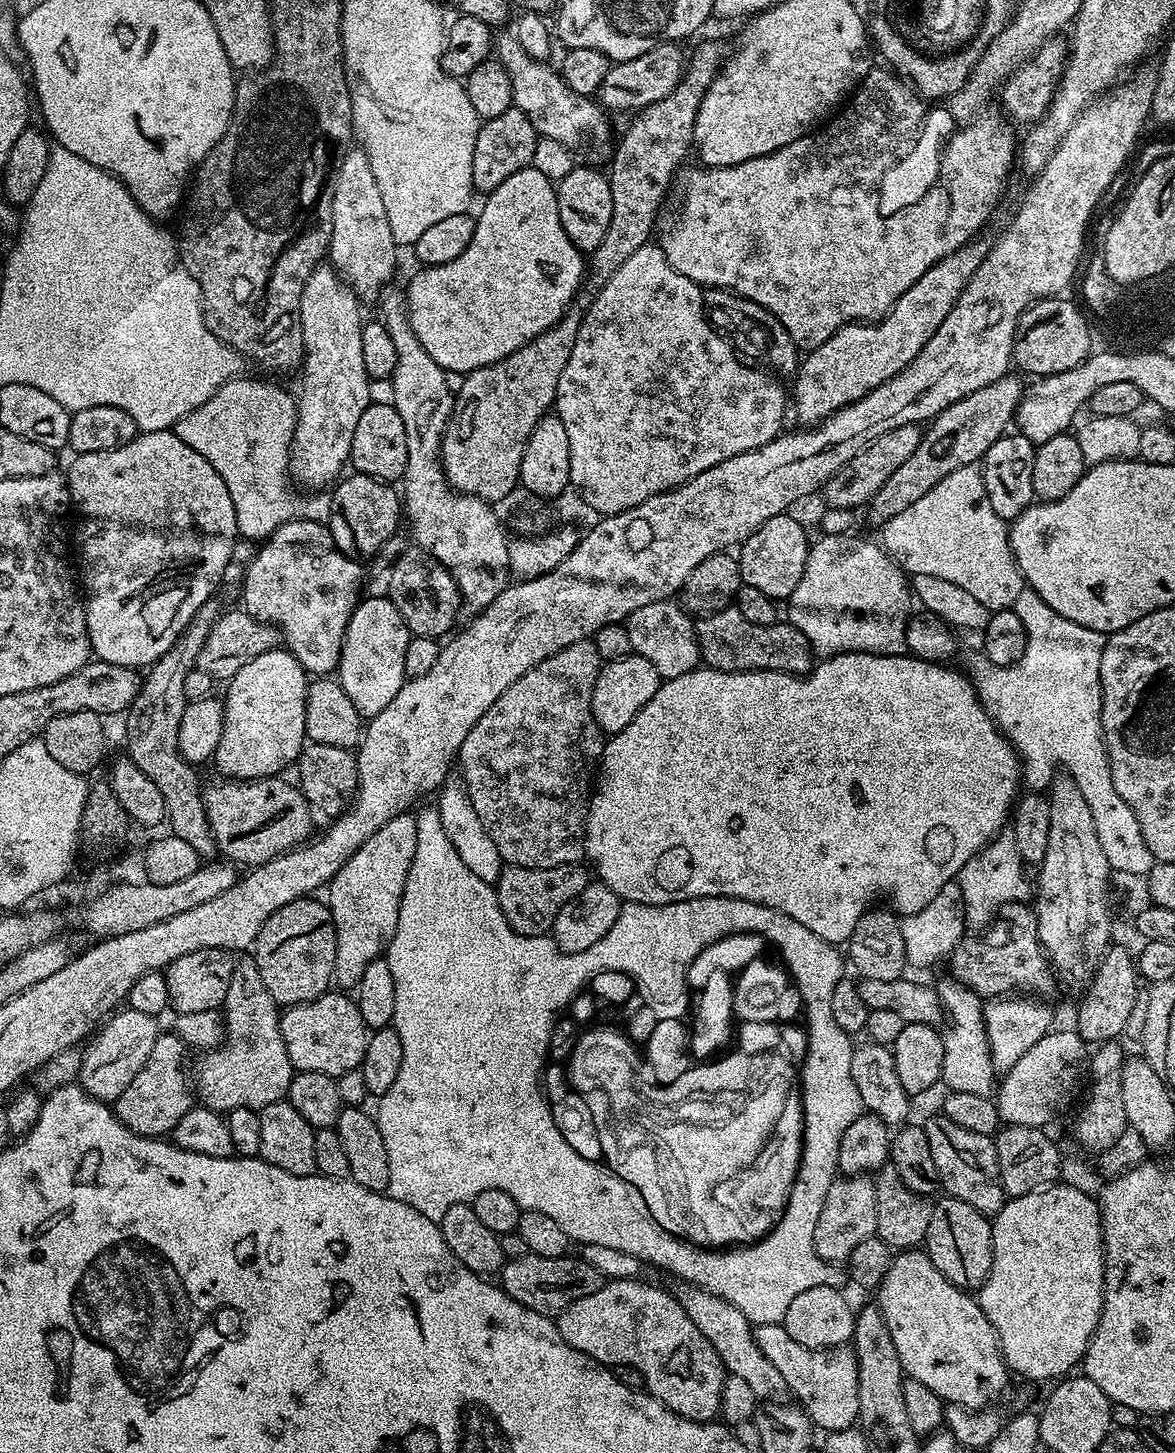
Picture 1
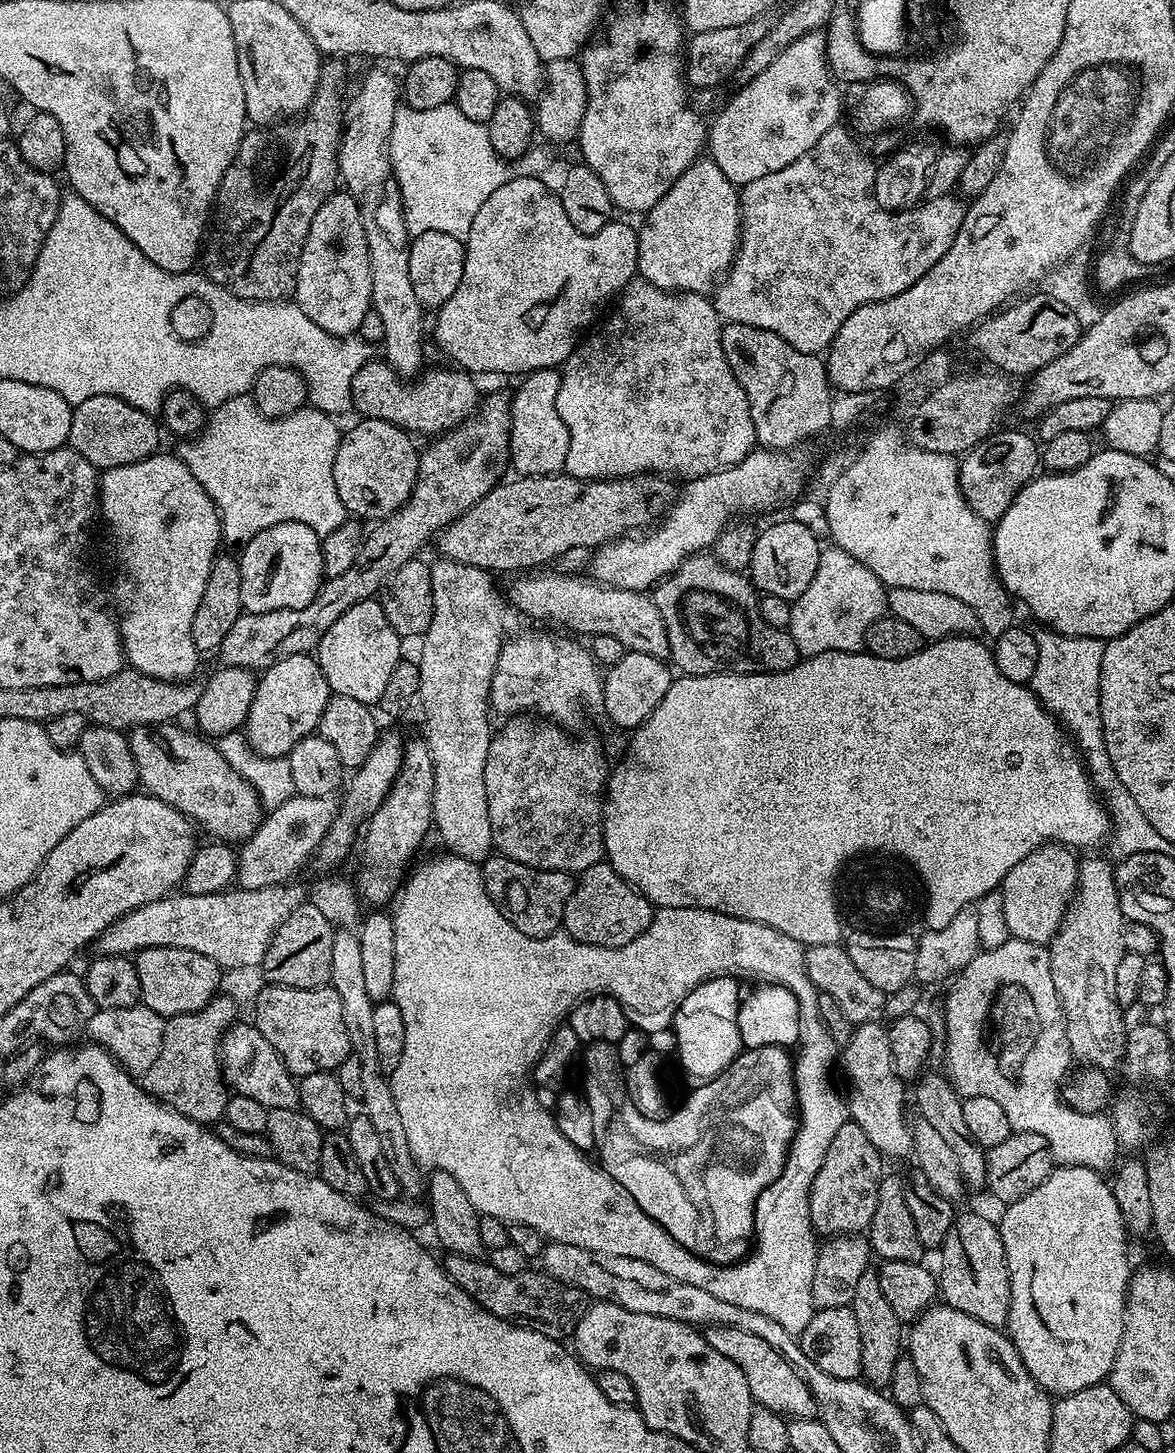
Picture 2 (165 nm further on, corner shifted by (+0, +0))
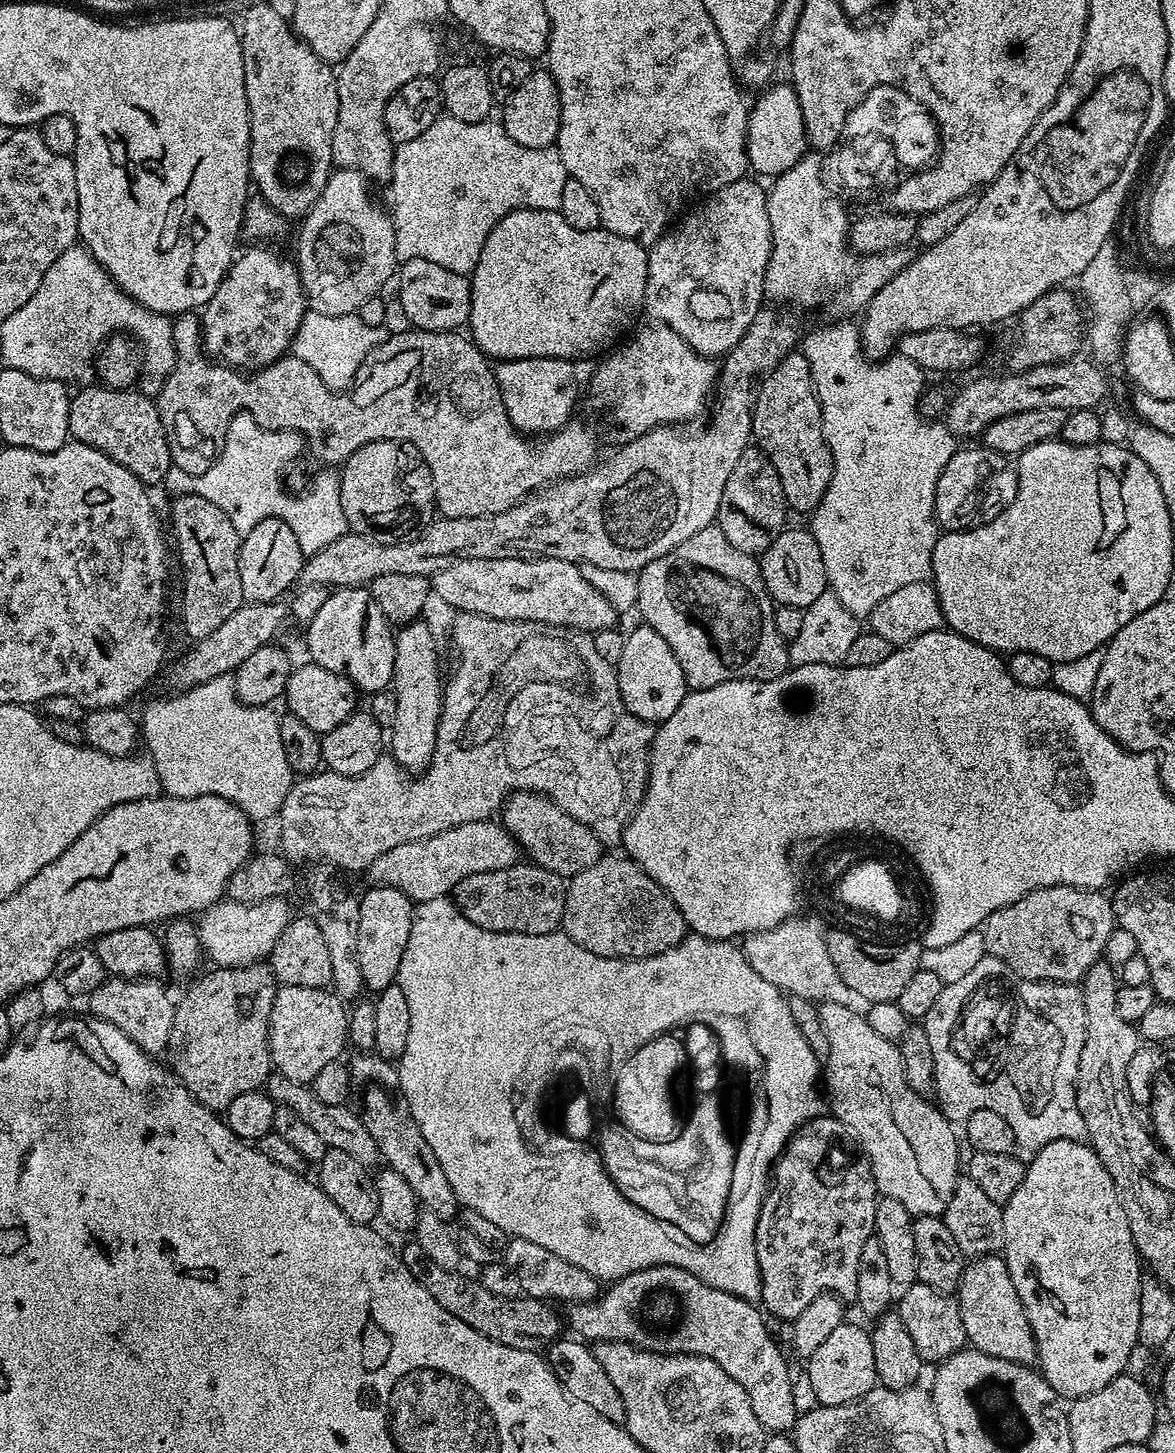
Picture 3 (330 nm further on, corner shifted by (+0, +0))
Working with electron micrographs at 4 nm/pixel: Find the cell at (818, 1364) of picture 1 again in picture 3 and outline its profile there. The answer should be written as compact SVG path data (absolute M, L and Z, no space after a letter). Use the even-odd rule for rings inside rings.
M650 1266L646 1270L626 1274L605 1288L608 1289L605 1292L603 1289L599 1298L572 1304L568 1316L566 1312L567 1327L569 1324L577 1332L577 1337L588 1342L625 1340L628 1344L636 1344L647 1352L660 1352L663 1356L677 1356L685 1352L687 1356L710 1358L718 1362L718 1366L722 1366L722 1370L726 1370L726 1374L730 1374L730 1378L734 1378L742 1390L746 1390L746 1398L750 1398L750 1407L754 1409L754 1415L758 1417L765 1433L788 1434L795 1429L798 1407L796 1392L792 1389L792 1376L788 1373L788 1364L779 1346L772 1341L764 1325L765 1317L761 1309L753 1301L726 1294L726 1290L714 1290L706 1286L702 1278L694 1278L694 1274L678 1266Z

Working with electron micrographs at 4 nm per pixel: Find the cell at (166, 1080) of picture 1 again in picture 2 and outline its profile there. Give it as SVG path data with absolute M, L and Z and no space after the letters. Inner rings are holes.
M217 994L205 1008L190 1014L169 1016L164 1022L164 1041L154 1066L143 1073L142 1087L156 1100L178 1110L186 1118L205 1126L224 1120L230 1089L220 1068L220 1041L237 1023L238 1005L225 994Z

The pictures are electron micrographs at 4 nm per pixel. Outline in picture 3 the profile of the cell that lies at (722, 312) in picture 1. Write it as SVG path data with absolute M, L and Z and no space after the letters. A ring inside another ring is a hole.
M793 350L774 371L759 381L756 389L756 401L752 407L752 440L755 447L765 452L778 470L778 478L782 482L784 499L793 513L811 514L822 502L822 494L826 494L826 486L830 486L832 477L832 455L822 430L822 410L816 397L816 387L812 381L810 362L806 362L803 351Z

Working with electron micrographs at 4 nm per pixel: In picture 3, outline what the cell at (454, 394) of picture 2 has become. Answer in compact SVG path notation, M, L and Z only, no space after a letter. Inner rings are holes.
M184 312L172 323L172 340L176 346L176 362L164 384L156 394L156 408L162 418L166 442L173 467L186 474L204 474L216 463L232 416L246 411L264 429L297 431L304 436L308 452L326 466L338 466L362 446L379 440L405 440L410 442L430 466L436 491L439 515L450 518L478 518L502 514L528 497L537 488L567 476L587 472L597 463L596 436L579 418L568 421L564 427L551 433L541 448L535 448L527 435L512 425L502 406L502 394L489 357L485 356L467 335L454 332L422 332L407 330L389 335L366 358L359 381L360 396L332 392L314 368L294 354L286 354L274 363L259 369L250 380L241 371L229 365L213 362L204 351L203 323L196 312Z

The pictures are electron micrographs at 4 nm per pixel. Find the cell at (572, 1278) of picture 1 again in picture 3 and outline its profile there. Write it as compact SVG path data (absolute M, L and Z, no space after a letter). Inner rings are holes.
M408 1242L408 1245L402 1248L402 1259L406 1270L410 1270L416 1281L426 1286L426 1290L430 1290L434 1302L438 1302L442 1310L450 1310L454 1318L462 1318L466 1326L474 1326L474 1330L486 1334L486 1338L522 1350L540 1350L561 1339L562 1316L552 1309L555 1307L551 1303L534 1300L523 1294L514 1300L490 1294L490 1290L486 1290L486 1286L482 1286L479 1279L472 1277L471 1280L468 1276L460 1276L459 1271L451 1272L438 1266L438 1262L432 1261L426 1250L422 1250L422 1246L415 1242Z

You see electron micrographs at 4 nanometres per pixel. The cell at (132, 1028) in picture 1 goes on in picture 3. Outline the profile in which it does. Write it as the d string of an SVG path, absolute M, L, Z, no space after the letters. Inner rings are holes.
M123 978L105 979L98 990L88 993L86 1003L93 1017L110 1022L110 1026L118 1026L130 1042L149 1054L164 1052L170 1042L170 1026L174 1026L174 1010L176 1004L168 997L166 989L156 978L126 980Z

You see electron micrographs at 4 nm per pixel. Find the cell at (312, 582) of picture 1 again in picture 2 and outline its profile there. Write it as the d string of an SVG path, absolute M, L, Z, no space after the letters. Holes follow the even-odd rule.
M282 522L262 530L239 553L244 612L269 612L310 606L320 592L324 574L321 536L302 522Z

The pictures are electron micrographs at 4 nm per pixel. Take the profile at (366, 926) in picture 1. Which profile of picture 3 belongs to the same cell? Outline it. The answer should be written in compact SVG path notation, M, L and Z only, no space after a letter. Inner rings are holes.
M423 619L413 620L395 633L394 674L390 691L396 697L396 709L390 729L390 754L409 774L425 772L434 758L436 727L445 698L436 636L424 623Z

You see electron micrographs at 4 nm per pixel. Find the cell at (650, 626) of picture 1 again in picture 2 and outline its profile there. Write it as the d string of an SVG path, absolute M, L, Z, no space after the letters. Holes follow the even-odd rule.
M520 574L506 588L506 600L524 616L532 620L549 620L552 624L561 624L569 633L581 632L585 638L598 634L610 634L618 638L629 652L641 652L661 658L668 656L668 635L666 622L658 612L658 606L651 595L644 592L631 592L621 588L612 588L609 584L599 583L584 574Z

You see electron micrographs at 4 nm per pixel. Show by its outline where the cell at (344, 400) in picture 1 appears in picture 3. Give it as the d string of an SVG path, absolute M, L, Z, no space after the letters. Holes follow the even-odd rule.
M336 168L332 173L332 177L328 179L326 182L326 190L322 190L322 194L318 194L318 202L314 202L314 206L311 210L303 216L303 218L299 221L300 224L300 237L296 240L296 252L294 251L294 259L296 262L297 268L300 269L300 281L302 282L302 286L304 287L304 299L306 301L307 307L311 309L313 312L317 312L318 314L356 314L359 313L360 307L362 306L362 302L366 302L366 298L370 298L371 296L377 295L381 291L380 287L383 286L384 283L387 282L388 279L393 279L394 273L398 268L398 261L396 259L396 251L394 250L394 226L392 225L392 217L389 215L387 211L384 212L379 208L378 205L372 201L372 196L368 193L368 187L370 187L370 181L368 177L362 175L358 170L350 170L349 168Z

